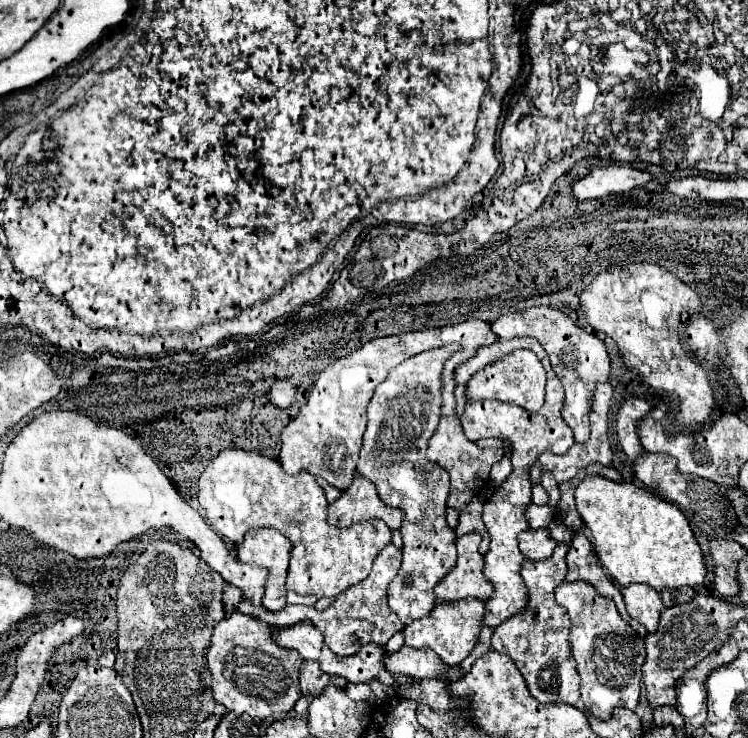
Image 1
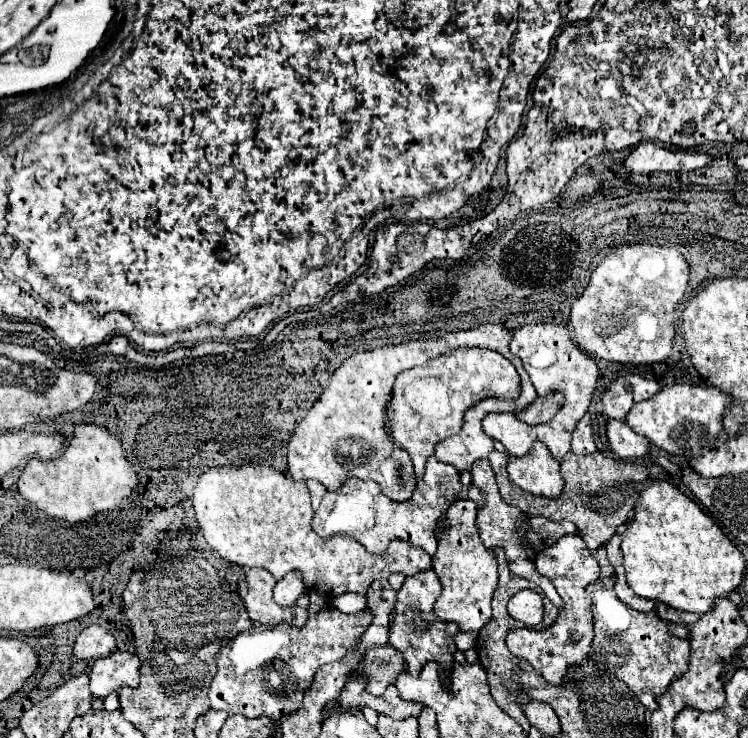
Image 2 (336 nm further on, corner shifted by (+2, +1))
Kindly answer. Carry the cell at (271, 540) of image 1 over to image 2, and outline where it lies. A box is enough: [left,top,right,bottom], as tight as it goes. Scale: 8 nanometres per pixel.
[273,570,305,606]

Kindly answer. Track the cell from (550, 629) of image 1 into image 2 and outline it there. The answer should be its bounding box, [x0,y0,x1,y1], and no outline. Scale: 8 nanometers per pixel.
[505,534,599,686]

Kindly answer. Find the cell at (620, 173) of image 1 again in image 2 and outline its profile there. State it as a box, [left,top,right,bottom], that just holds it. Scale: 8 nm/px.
[623,144,711,174]

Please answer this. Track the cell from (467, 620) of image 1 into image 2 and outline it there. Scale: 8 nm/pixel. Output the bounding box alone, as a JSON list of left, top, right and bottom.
[453,632,477,652]

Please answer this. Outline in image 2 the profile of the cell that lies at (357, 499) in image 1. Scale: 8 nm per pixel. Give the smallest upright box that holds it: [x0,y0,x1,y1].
[313,456,483,556]

